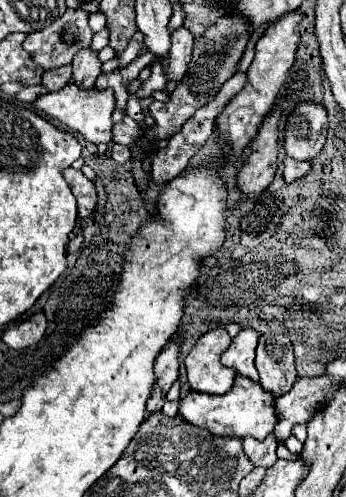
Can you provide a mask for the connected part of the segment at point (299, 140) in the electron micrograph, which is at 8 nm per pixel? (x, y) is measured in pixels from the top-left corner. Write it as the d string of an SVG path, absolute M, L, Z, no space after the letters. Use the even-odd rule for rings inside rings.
M297 104L287 120L285 152L295 160L313 160L327 140L327 112L321 104Z

